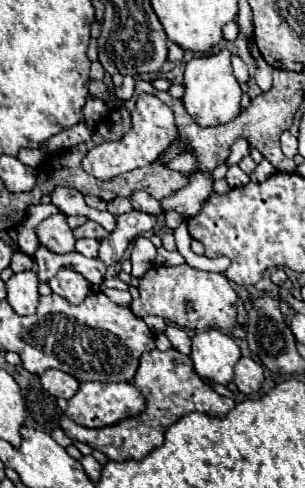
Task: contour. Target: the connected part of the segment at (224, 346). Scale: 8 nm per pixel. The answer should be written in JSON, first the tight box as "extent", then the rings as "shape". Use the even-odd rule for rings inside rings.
{"extent":[191,328,241,384],"shape":[[[209,328],[203,332],[199,330],[191,342],[191,360],[195,372],[201,378],[207,376],[213,382],[229,384],[233,380],[233,366],[241,358],[241,350],[235,340],[217,328]]]}

